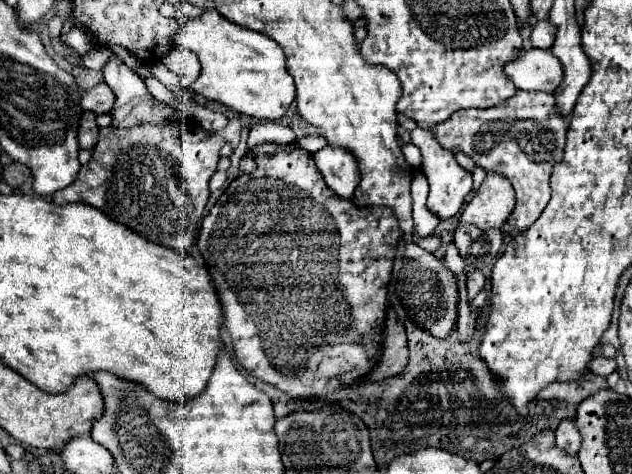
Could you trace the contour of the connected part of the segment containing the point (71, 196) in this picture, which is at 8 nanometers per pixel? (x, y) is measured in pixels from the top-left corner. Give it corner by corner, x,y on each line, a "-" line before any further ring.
146,123
132,129
102,127
92,159
82,165
72,185
54,193
54,203
82,201
152,243
192,255
196,229
210,193
208,181
216,173
222,145
224,139
220,135
208,133
202,127
194,127
194,131
184,129
178,137
168,127

